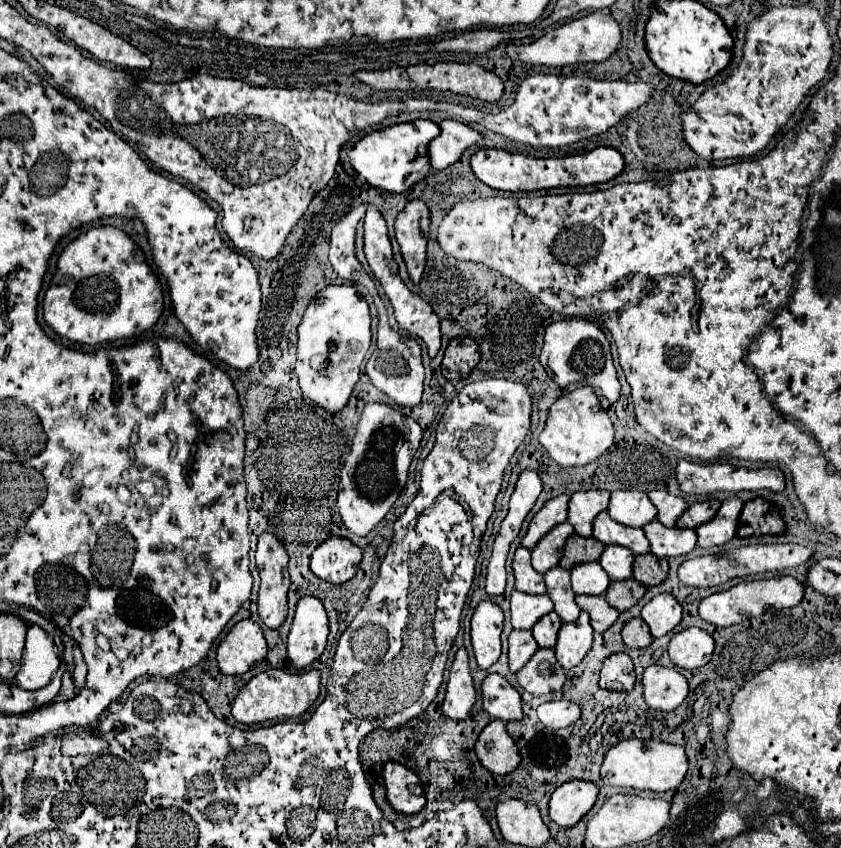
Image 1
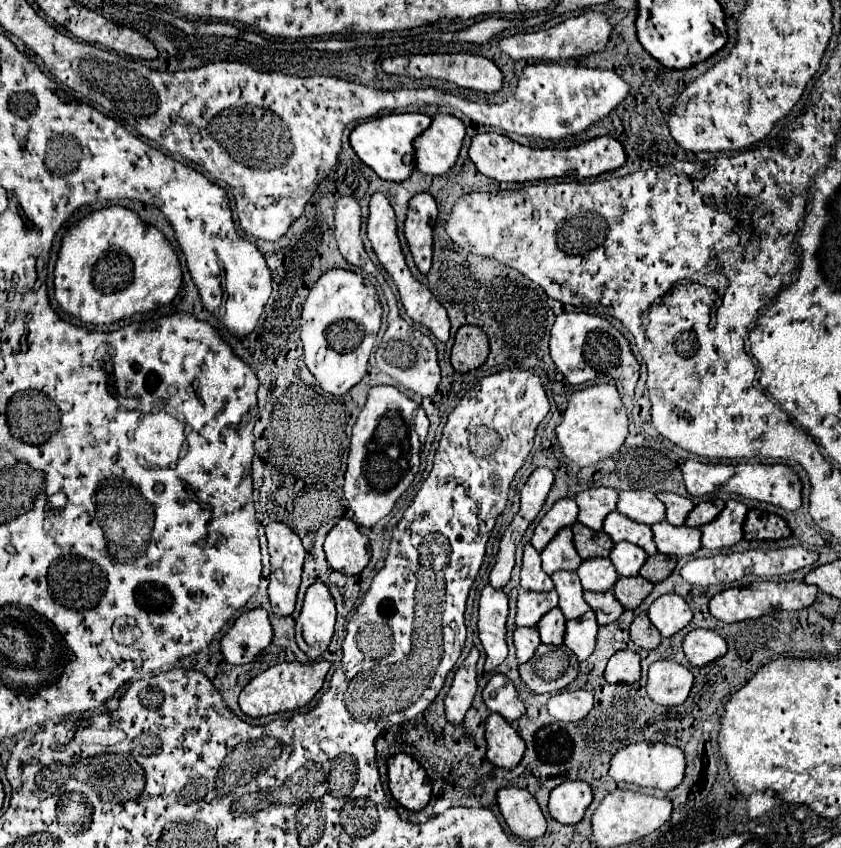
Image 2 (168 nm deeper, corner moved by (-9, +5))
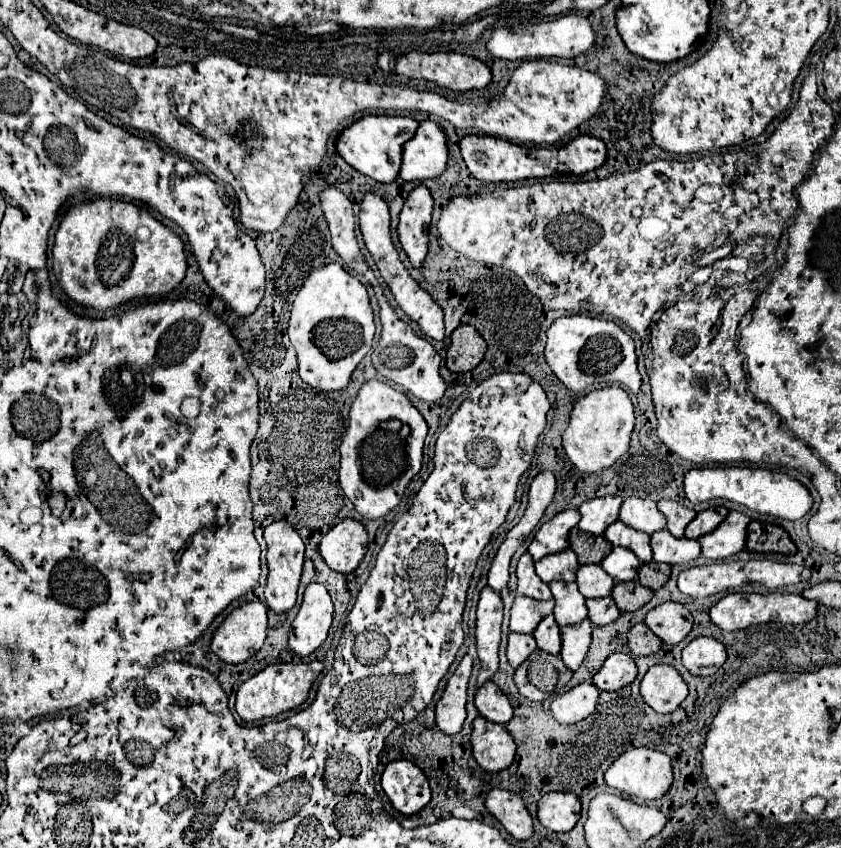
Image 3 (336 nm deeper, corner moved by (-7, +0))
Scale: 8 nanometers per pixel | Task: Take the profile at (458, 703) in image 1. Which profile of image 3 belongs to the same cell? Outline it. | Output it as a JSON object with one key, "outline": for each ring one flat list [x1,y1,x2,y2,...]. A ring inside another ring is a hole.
{"outline":[[464,656,462,662,458,664,456,672,448,678,448,684,446,684,446,690,442,694,442,698,436,702,436,726,446,732,446,734,458,734,462,730,462,724,466,720,466,684,468,684,468,676,472,672,472,656]]}

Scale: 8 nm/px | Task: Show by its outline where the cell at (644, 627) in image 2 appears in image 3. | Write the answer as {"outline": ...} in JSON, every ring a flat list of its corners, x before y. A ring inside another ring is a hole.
{"outline":[[636,624,628,632,628,646,630,646,632,654,636,654,636,656,656,654,660,650,660,644,662,644,662,640,658,636,654,636,646,624]]}

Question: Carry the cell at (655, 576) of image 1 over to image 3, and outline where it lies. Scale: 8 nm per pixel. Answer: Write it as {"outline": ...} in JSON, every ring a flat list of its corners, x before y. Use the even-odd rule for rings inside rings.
{"outline":[[658,562,642,564,638,568,638,582,650,590,658,590,670,578,670,570,672,570,670,564,658,564]]}

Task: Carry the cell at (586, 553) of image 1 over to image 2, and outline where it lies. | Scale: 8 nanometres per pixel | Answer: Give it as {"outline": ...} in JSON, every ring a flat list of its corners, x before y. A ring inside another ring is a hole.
{"outline":[[574,523,572,531,574,531,574,547,582,559,610,555,614,543,604,531,592,531,582,523]]}

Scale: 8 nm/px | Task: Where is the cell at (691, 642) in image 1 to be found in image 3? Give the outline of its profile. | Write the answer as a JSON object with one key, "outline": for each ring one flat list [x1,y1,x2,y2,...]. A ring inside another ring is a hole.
{"outline":[[696,638,682,650,682,662,692,676,710,676,714,670,700,670,704,666,720,668,726,660,724,646,714,638]]}

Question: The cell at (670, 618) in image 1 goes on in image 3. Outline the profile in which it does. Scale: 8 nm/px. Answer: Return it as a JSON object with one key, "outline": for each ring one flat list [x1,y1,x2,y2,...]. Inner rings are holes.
{"outline":[[664,602,646,614,646,626,666,644,678,644,692,630,692,614,684,604]]}

